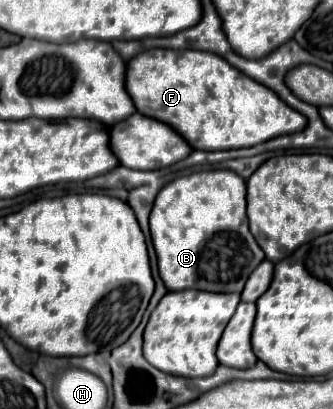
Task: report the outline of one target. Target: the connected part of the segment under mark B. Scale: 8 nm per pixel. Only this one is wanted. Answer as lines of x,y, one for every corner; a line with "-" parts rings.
227,169
199,171
187,177
179,177
165,185
159,197
155,199
149,225
153,247
159,259
159,275
169,291
199,289
213,293
241,293
247,277
265,259
265,253
249,231
245,215
245,181
237,173

